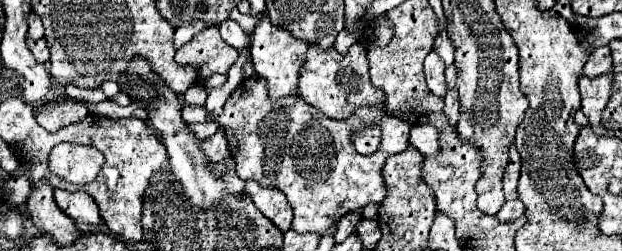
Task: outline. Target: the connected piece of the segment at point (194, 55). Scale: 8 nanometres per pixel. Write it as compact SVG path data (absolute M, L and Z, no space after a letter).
M209 26L195 34L185 46L175 54L175 62L181 66L197 66L197 80L205 80L211 74L227 74L227 70L237 62L239 52L219 38L219 30Z

